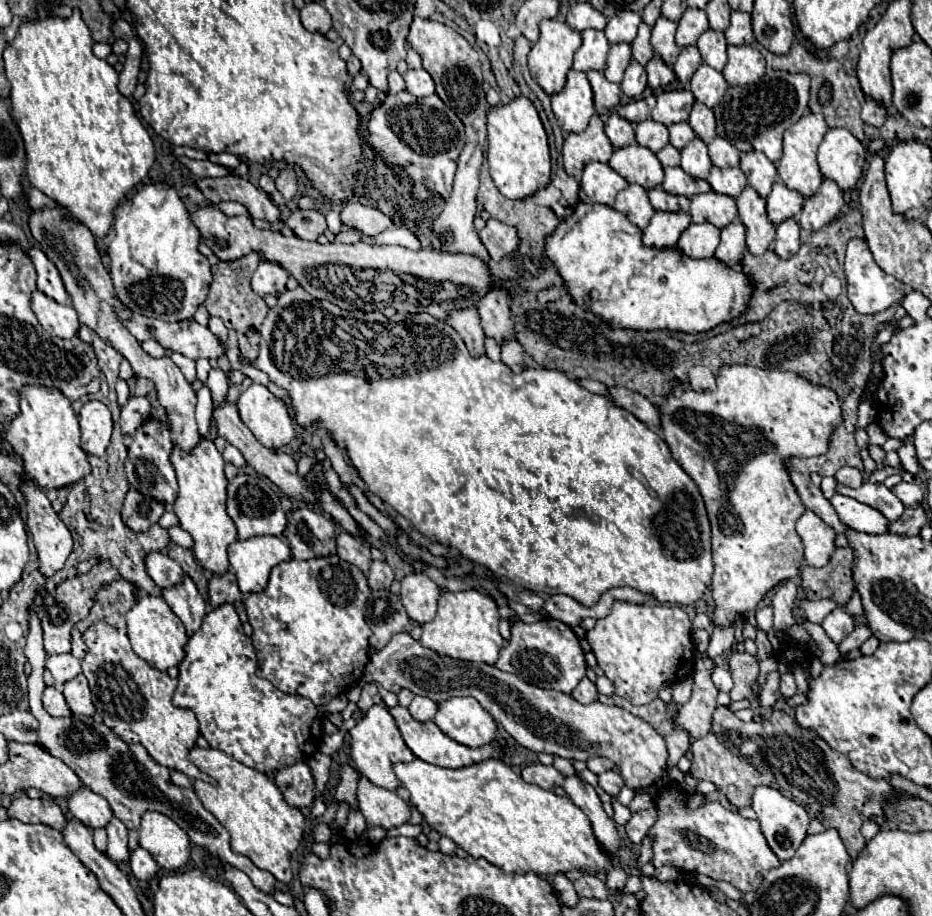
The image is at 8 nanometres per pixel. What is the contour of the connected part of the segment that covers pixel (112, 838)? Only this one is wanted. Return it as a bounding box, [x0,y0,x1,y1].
[106,817,130,863]

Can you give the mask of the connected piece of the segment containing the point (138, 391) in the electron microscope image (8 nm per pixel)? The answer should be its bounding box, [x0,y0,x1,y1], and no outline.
[132,379,154,397]

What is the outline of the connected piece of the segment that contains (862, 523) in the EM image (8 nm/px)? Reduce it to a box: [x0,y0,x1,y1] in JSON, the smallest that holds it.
[830,493,890,535]

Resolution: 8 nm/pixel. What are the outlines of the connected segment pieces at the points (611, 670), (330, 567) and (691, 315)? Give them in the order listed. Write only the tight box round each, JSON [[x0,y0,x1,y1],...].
[[586,601,694,705],[244,555,372,707],[546,203,756,333]]

